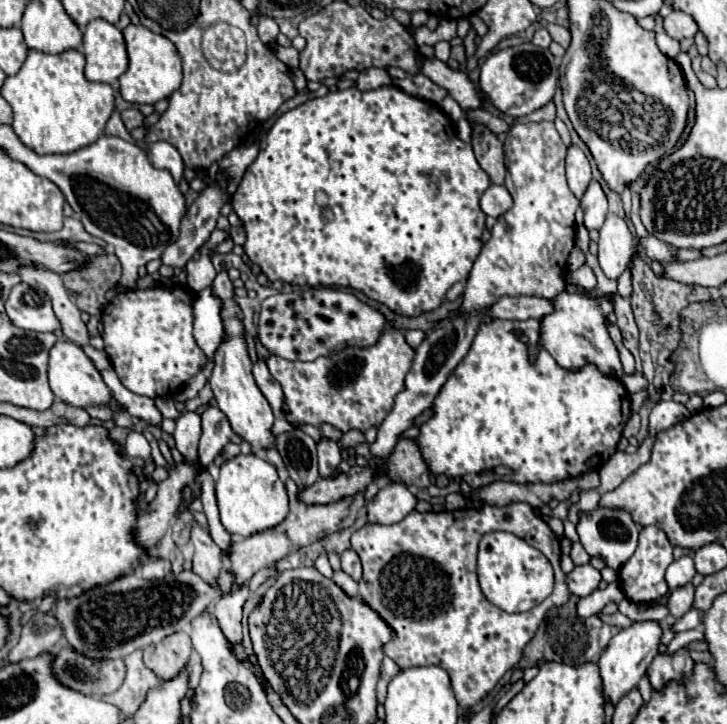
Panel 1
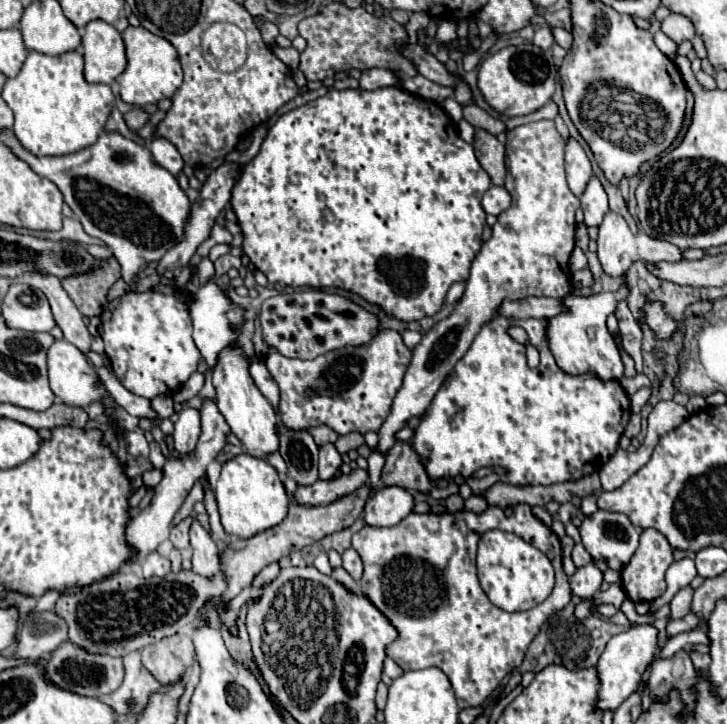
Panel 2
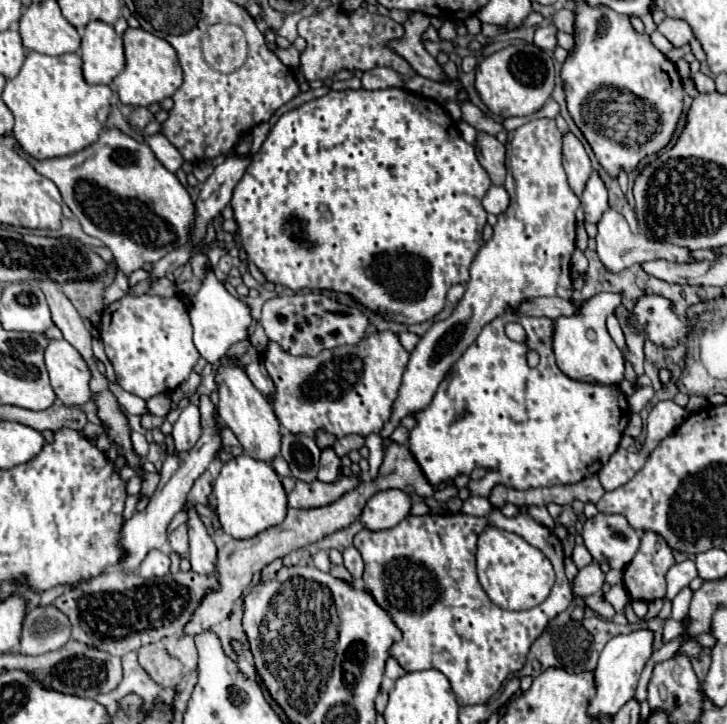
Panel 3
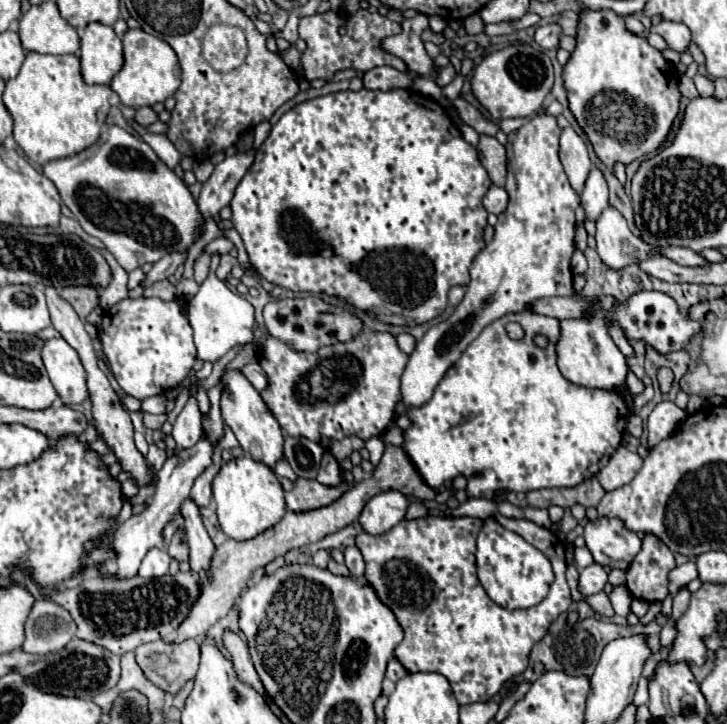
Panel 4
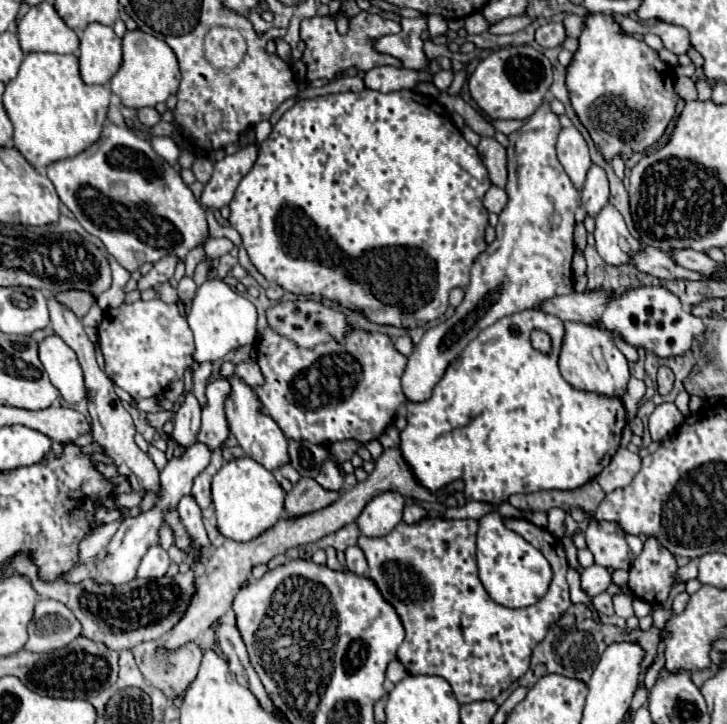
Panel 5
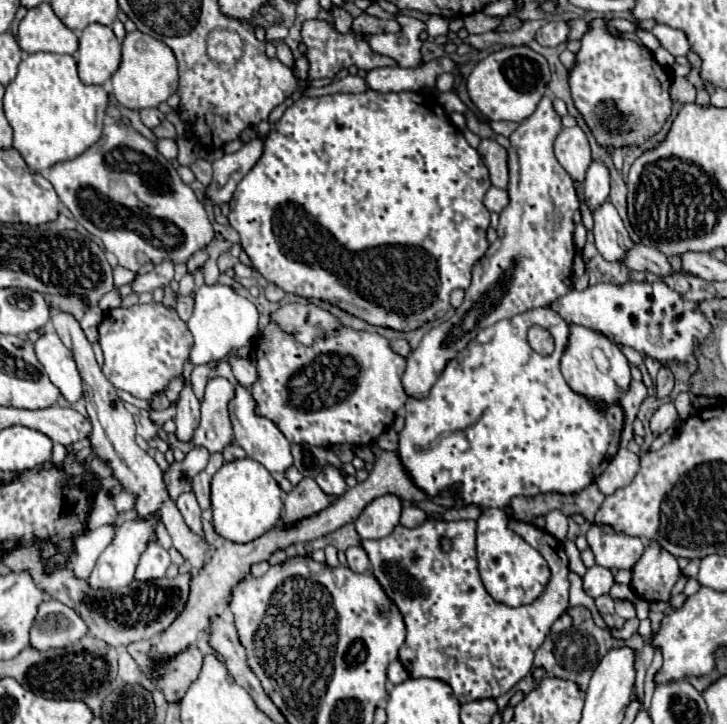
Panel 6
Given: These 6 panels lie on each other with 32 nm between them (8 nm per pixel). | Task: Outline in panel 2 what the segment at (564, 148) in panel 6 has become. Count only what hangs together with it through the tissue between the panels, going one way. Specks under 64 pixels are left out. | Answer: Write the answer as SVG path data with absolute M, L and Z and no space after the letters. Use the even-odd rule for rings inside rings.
M570 138L566 144L566 176L570 190L580 198L588 180L592 178L592 168L586 152L574 138Z

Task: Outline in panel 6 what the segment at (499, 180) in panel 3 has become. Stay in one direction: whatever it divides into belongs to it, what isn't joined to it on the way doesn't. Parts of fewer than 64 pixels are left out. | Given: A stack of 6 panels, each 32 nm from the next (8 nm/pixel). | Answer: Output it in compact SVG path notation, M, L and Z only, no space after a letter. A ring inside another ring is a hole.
M484 138L478 146L478 154L482 156L490 180L498 188L506 188L508 184L508 166L506 166L506 150L494 140L494 138Z

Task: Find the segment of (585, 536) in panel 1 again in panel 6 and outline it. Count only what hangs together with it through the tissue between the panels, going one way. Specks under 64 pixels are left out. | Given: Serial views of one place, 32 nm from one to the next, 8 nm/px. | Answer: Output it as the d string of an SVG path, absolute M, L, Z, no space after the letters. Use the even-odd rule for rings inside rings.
M592 522L590 530L586 532L586 540L596 556L596 564L610 570L630 570L640 558L640 552L644 552L644 542L640 538L618 532L608 524Z

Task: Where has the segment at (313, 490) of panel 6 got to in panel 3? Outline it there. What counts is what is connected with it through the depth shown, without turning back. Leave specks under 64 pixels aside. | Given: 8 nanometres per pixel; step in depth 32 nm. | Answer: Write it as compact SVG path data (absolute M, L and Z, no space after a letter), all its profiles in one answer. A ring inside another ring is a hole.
M362 474L358 476L340 476L336 482L320 482L314 480L312 484L296 482L296 488L288 494L288 506L292 508L318 508L332 504L346 492L354 490L362 482Z

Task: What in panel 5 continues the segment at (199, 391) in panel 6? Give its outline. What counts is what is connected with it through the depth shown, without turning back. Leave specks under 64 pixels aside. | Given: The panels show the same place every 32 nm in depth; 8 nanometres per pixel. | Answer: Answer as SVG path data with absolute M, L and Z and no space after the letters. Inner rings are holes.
M202 364L198 370L192 372L192 380L194 380L194 396L198 398L198 402L202 404L202 408L206 408L206 380L212 374L212 364Z

